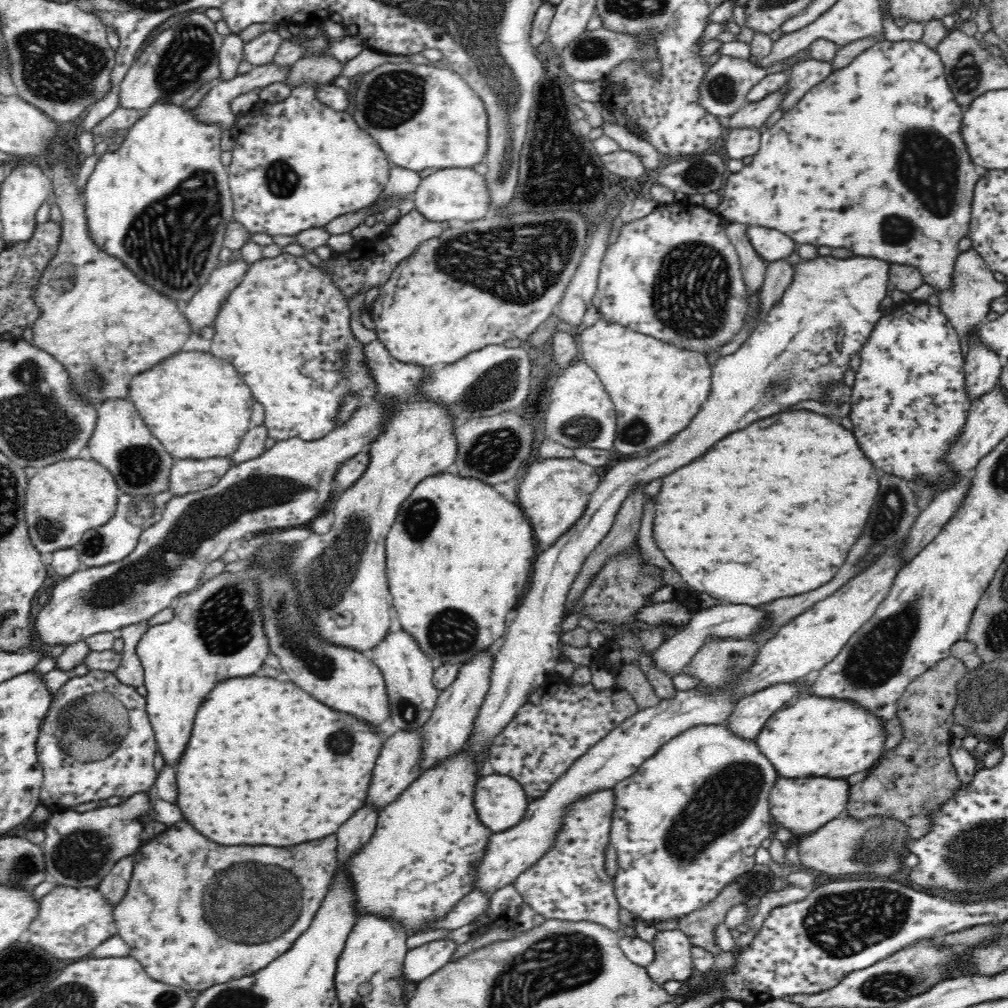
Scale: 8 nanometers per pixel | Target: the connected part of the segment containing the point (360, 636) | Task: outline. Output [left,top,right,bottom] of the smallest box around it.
[290,339,458,650]

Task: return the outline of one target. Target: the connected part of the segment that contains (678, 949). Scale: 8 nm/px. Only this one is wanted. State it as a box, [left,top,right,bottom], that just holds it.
[647,929,696,984]

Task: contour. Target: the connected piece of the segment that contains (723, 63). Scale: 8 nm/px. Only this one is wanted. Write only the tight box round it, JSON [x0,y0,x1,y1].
[700,55,788,117]

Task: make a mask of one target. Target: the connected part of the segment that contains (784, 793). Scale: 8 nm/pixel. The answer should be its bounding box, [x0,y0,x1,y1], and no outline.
[769,777,849,841]

